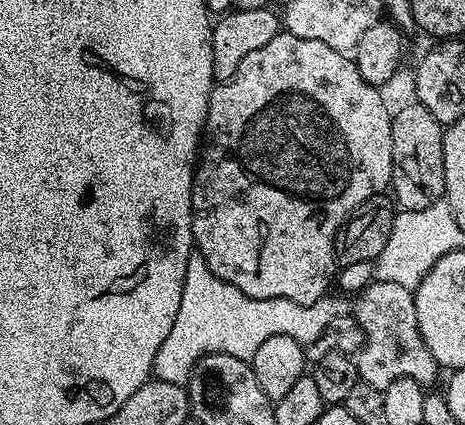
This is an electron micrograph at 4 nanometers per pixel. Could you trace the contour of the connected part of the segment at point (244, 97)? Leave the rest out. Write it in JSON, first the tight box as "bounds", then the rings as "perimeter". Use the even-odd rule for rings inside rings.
{"bounds":[193,33,393,305],"perimeter":[[[288,33],[271,37],[267,45],[254,49],[227,81],[214,86],[209,95],[203,142],[193,173],[193,242],[196,254],[207,261],[207,269],[211,269],[215,277],[235,285],[235,289],[247,293],[247,297],[256,299],[286,299],[299,305],[311,305],[330,294],[335,283],[333,246],[337,231],[355,208],[371,196],[382,194],[393,182],[393,117],[390,108],[385,108],[385,99],[381,94],[378,88],[359,77],[356,63],[346,52],[331,49],[331,45],[323,45],[323,41],[311,41],[307,37],[295,37]]]}

